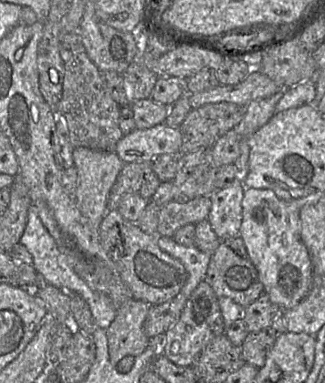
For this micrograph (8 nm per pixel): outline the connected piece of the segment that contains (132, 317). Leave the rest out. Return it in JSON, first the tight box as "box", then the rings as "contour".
{"box":[106,298,151,366],"contour":[[[134,298],[119,305],[115,319],[106,329],[110,362],[116,366],[125,356],[143,353],[150,339],[143,330],[143,324],[151,305]]]}

